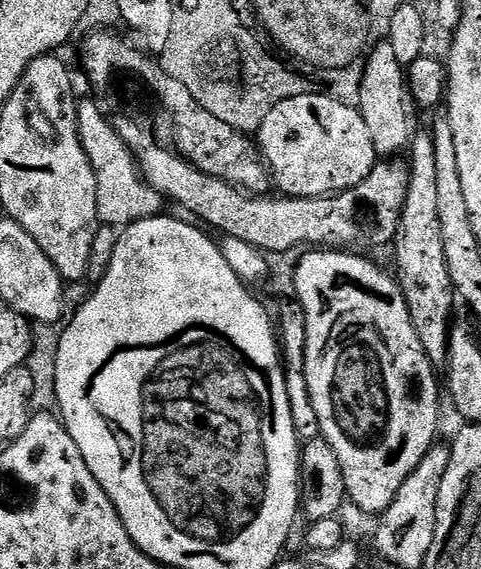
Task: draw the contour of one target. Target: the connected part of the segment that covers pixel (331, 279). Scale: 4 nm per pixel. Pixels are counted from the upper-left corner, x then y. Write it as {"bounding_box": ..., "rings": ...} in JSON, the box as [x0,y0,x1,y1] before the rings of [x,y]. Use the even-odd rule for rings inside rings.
{"bounding_box":[294,251,442,515],"rings":[[[308,251],[297,263],[294,278],[294,293],[306,315],[306,383],[318,414],[320,436],[334,447],[334,455],[342,463],[347,500],[373,515],[394,503],[402,483],[437,440],[440,397],[442,401],[441,386],[436,386],[437,370],[418,343],[404,293],[389,273],[356,251]]]}

